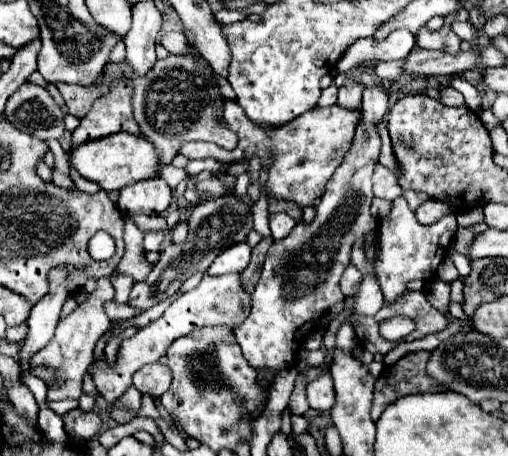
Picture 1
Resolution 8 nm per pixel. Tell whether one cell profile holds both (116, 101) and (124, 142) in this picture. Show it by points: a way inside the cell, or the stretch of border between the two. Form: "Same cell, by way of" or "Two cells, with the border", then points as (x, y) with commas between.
Two cells, with the border (72, 149), (77, 148), (78, 145), (83, 145), (85, 142), (95, 141), (97, 138), (107, 137), (122, 131), (130, 131), (135, 136), (144, 137)

